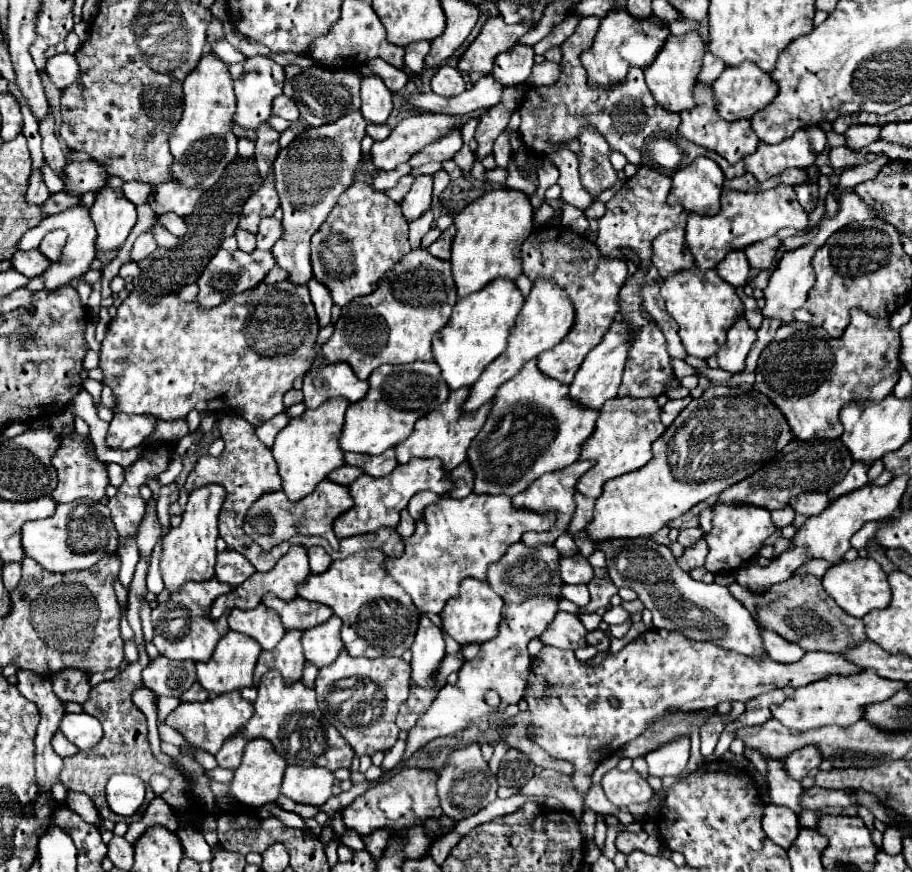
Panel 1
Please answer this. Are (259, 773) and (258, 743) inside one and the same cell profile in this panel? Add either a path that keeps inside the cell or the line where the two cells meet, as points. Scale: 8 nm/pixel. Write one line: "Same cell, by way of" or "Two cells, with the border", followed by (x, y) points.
Same cell, by way of (258, 758)

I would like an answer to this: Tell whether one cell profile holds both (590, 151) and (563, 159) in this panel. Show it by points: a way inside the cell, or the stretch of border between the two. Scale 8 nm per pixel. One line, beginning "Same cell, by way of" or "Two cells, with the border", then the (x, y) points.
Two cells, with the border (576, 153), (581, 182), (585, 190), (594, 199)

